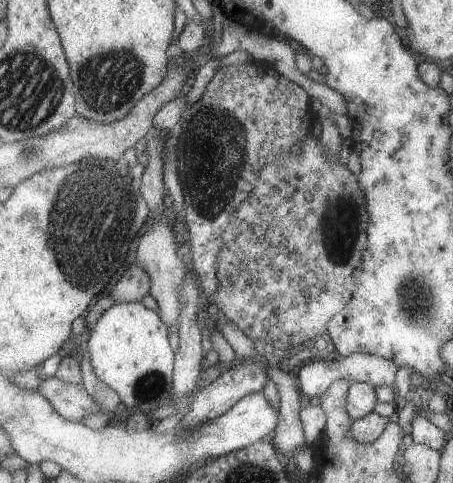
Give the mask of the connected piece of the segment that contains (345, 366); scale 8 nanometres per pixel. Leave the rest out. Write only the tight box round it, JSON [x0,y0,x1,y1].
[297,353,399,399]

